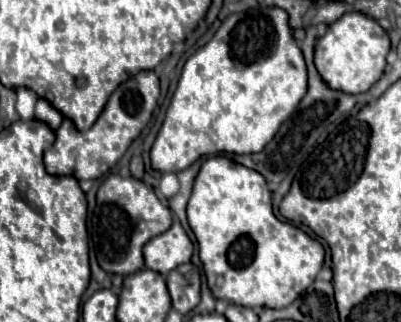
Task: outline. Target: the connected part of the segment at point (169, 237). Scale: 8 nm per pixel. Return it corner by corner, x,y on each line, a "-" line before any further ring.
177,219
173,221
171,229
153,237
143,249
145,265
161,275
167,275
179,263
187,263
191,259
191,253
193,243

